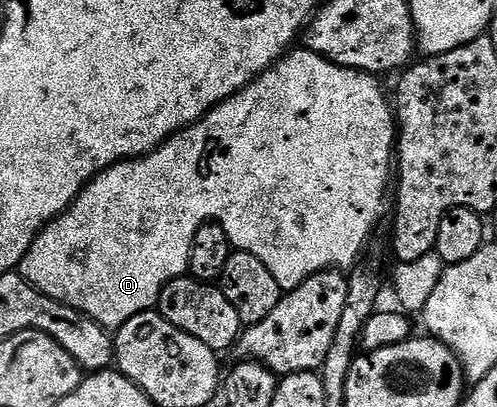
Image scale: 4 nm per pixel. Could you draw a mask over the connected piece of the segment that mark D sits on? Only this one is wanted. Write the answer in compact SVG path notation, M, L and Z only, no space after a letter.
M304 48L297 49L280 58L270 70L264 70L251 85L243 87L238 94L204 114L199 122L191 124L178 134L172 134L162 146L155 147L142 158L116 162L114 166L107 168L101 174L96 174L90 182L86 182L80 196L73 201L73 205L38 234L27 256L20 264L19 273L39 292L51 296L51 300L59 300L75 308L80 314L86 314L106 330L116 332L123 324L127 324L127 320L131 320L131 316L139 316L143 312L154 309L161 295L161 289L171 280L186 277L195 232L199 232L199 228L205 222L219 223L223 232L227 232L229 243L234 250L259 256L259 260L267 264L271 276L279 280L279 288L283 292L299 288L303 280L315 276L321 270L356 266L362 257L361 249L364 248L369 233L376 228L377 221L385 210L385 193L388 190L390 193L391 190L397 140L395 110L390 99L389 102L385 99L385 94L377 83L380 81L374 75L336 66L315 52Z

